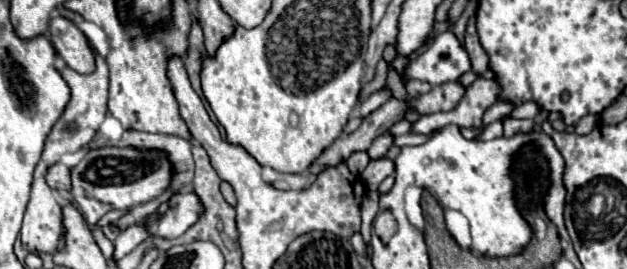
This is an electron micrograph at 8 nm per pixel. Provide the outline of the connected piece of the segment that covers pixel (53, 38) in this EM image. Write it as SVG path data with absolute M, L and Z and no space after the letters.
M54 17L50 21L50 43L56 53L78 73L94 71L94 55L90 51L86 35L66 17Z

